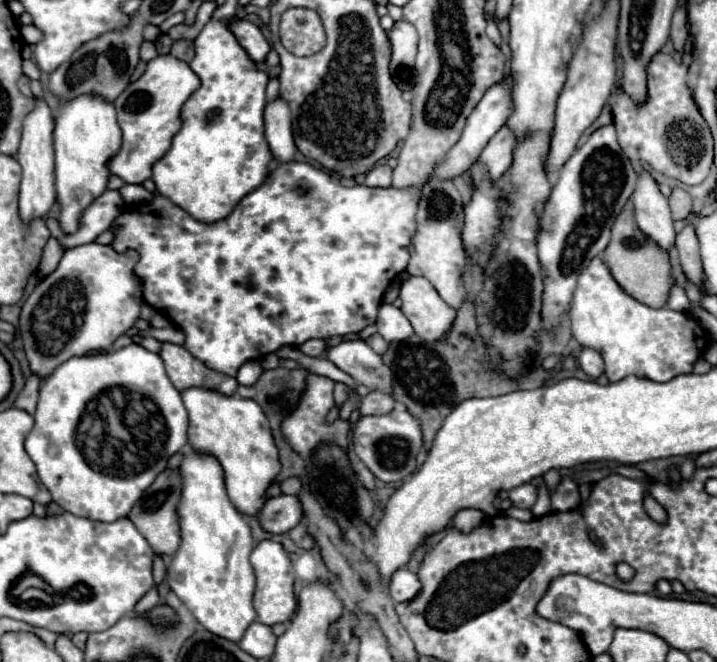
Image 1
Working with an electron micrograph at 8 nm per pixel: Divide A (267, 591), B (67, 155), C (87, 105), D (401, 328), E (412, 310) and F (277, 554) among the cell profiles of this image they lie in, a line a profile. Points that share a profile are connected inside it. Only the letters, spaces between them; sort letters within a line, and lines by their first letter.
A F
B C
D
E

